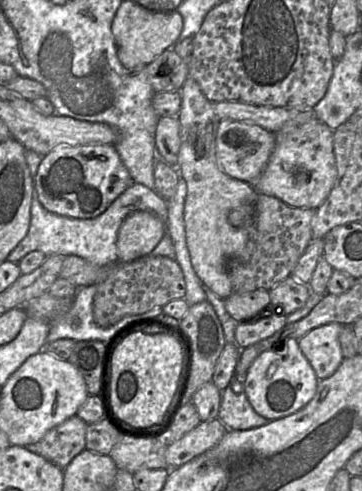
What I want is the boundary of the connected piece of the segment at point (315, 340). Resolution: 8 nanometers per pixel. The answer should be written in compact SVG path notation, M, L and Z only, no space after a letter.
M328 323L312 329L298 339L299 348L318 380L332 376L344 359L339 342L342 327L340 323Z

